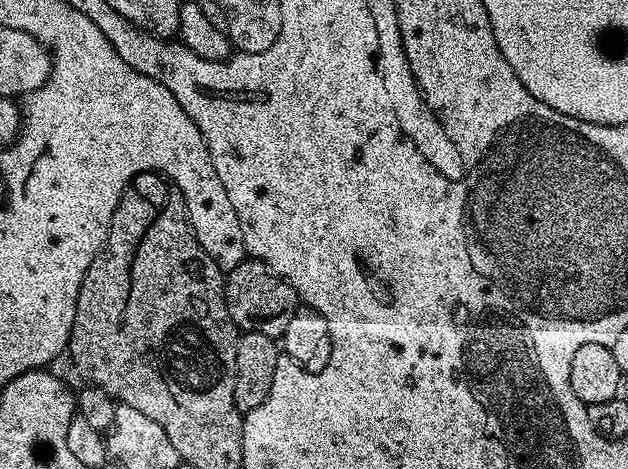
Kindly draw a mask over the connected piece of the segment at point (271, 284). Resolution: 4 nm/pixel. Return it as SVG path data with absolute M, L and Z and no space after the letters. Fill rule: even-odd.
M246 258L238 266L227 269L224 282L224 297L226 298L226 306L230 310L230 318L235 322L237 329L241 333L257 332L273 338L283 337L290 318L294 318L294 314L298 311L298 297L294 289L282 277L274 274L270 270L270 266L266 266L260 260L251 258Z

